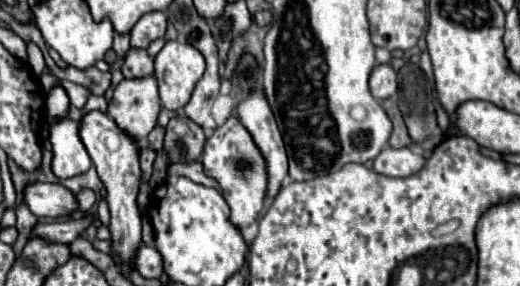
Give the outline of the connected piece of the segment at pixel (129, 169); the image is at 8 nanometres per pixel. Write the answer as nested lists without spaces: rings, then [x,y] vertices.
[[[92,111],[80,121],[80,137],[88,149],[88,155],[108,191],[108,207],[110,207],[110,233],[114,243],[114,255],[124,261],[132,261],[136,247],[140,245],[140,207],[138,207],[138,191],[140,191],[140,145],[130,139],[130,135],[122,135],[118,131],[118,123],[100,111]]]

